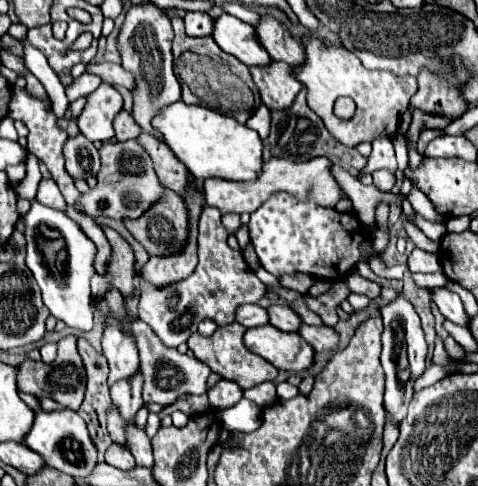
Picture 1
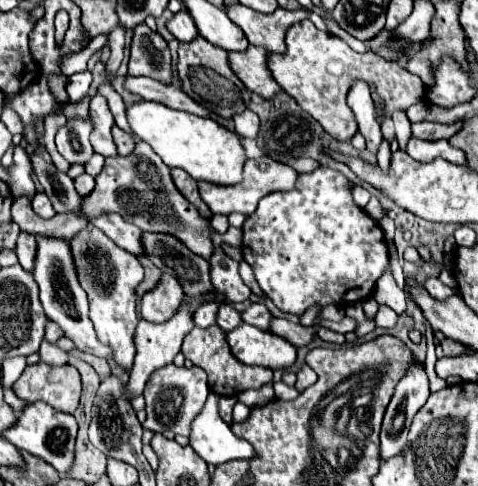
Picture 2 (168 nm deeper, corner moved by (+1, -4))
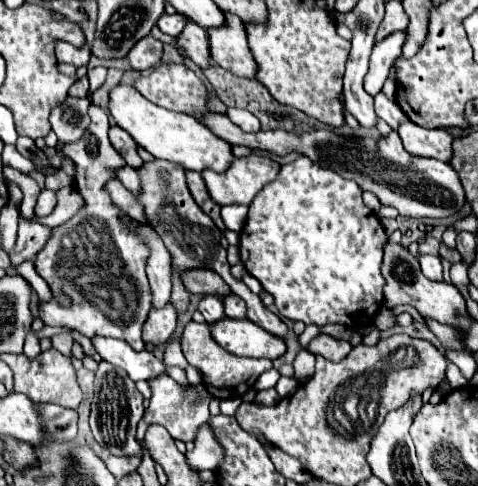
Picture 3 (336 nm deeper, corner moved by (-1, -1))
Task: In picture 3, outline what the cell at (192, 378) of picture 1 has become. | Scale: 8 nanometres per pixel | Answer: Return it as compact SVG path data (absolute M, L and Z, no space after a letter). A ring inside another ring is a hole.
M167 372L159 374L159 378L151 378L147 380L147 384L151 386L151 400L149 406L145 410L145 416L141 418L139 426L137 426L137 440L141 442L145 436L145 430L151 424L161 424L163 428L167 428L167 432L183 442L193 440L195 430L209 420L209 402L211 402L211 394L207 394L207 388L203 388L201 384L189 384L189 386L181 386L179 382L175 382Z

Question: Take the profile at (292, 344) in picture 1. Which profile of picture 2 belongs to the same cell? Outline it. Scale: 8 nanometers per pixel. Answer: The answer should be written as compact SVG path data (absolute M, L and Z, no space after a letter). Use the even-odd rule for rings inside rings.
M241 323L237 329L227 331L225 339L231 353L245 365L287 369L295 363L297 357L297 349L289 345L289 341L247 323Z

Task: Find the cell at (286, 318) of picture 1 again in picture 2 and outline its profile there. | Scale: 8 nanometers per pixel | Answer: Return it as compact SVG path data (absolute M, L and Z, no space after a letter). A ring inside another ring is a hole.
M253 303L253 305L249 305L247 309L241 311L241 317L243 317L245 323L255 325L255 327L261 327L261 329L267 329L267 327L269 327L269 321L273 319L271 313L265 309L263 303Z

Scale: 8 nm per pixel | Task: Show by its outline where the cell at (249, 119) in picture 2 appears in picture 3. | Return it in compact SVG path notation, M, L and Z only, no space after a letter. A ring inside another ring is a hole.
M227 108L227 116L229 116L229 120L235 122L241 130L247 130L247 132L259 132L259 120L257 120L249 110Z

